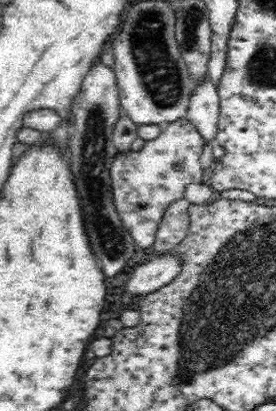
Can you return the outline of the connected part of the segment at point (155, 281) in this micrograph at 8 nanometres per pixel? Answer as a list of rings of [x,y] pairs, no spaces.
[[[174,251],[153,256],[151,260],[144,261],[131,269],[133,274],[126,282],[126,291],[135,298],[142,297],[167,285],[180,269],[180,261],[174,255]]]

